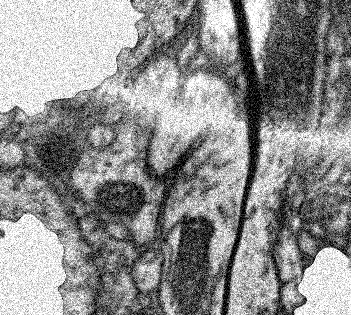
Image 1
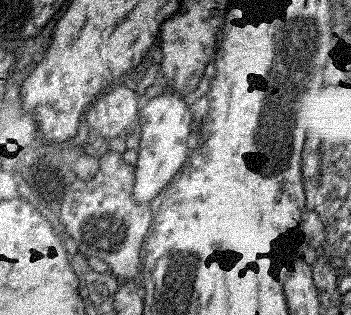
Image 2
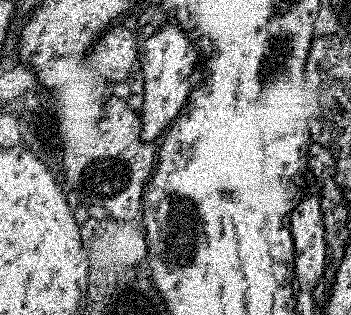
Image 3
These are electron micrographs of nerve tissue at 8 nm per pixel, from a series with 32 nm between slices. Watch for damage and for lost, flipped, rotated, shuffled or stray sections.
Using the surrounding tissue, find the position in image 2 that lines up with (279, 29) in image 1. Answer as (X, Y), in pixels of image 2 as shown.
(279, 59)

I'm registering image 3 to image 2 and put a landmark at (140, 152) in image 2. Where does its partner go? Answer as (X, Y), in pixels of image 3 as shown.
(143, 97)

